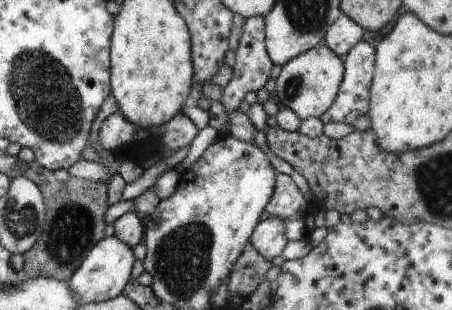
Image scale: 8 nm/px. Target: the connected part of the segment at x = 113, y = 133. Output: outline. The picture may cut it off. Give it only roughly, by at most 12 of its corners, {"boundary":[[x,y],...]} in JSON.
{"boundary":[[117,111],[103,121],[98,144],[115,152],[141,128]]}

